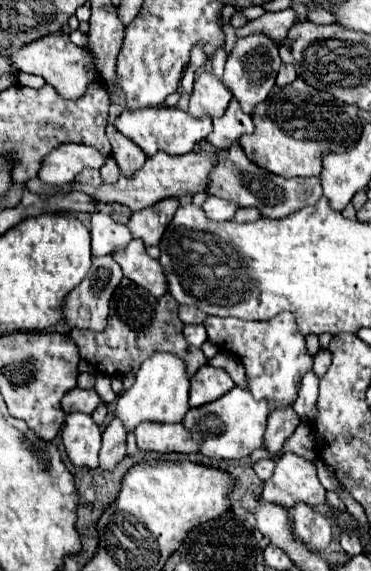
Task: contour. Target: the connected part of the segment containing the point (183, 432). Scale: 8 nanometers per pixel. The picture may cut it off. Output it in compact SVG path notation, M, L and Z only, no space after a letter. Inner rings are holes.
M142 422L134 430L136 442L140 450L152 452L198 452L200 444L192 438L190 430L182 422L166 424L166 422Z

